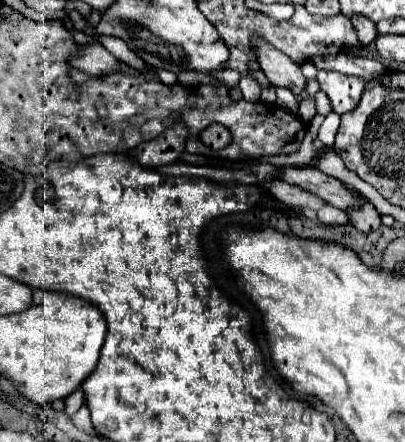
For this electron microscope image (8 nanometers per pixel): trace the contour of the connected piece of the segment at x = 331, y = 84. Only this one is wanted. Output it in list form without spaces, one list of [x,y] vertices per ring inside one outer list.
[[[317,72],[317,80],[321,84],[321,90],[329,96],[333,112],[345,114],[357,108],[361,94],[365,90],[365,82],[357,76],[347,76],[339,72]]]

